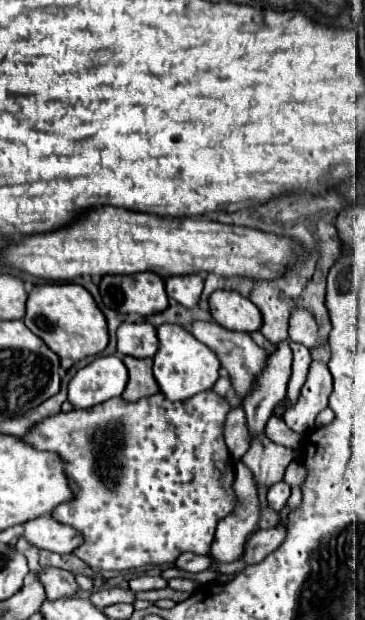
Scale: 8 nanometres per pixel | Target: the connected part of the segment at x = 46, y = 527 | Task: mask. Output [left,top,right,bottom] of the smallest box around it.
[24,515,82,553]

